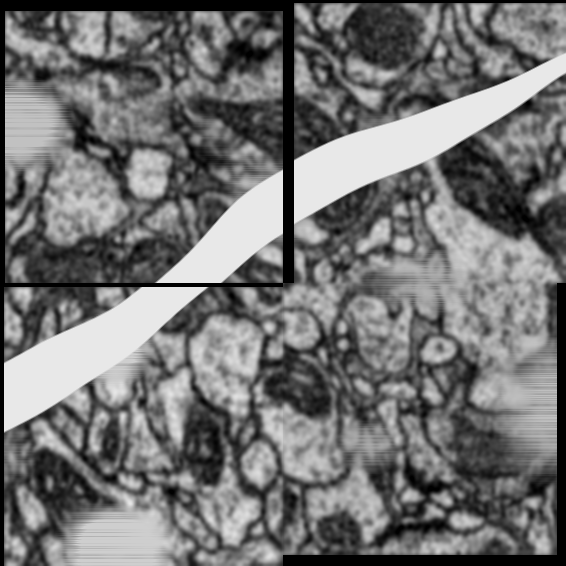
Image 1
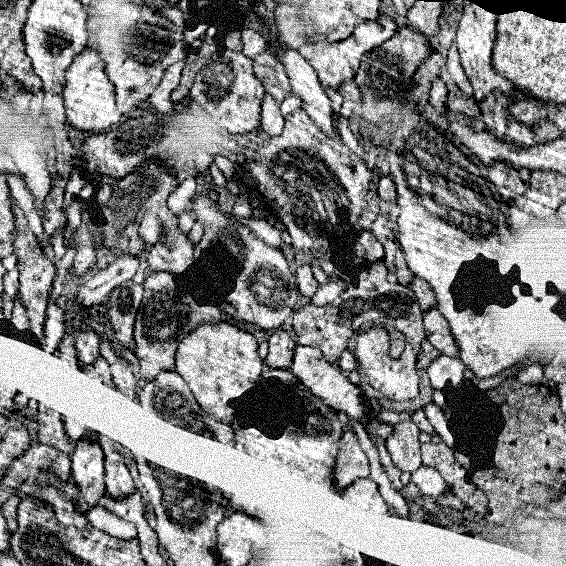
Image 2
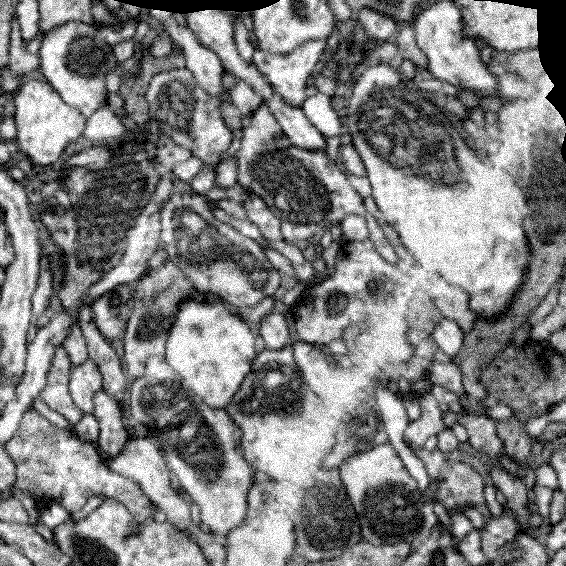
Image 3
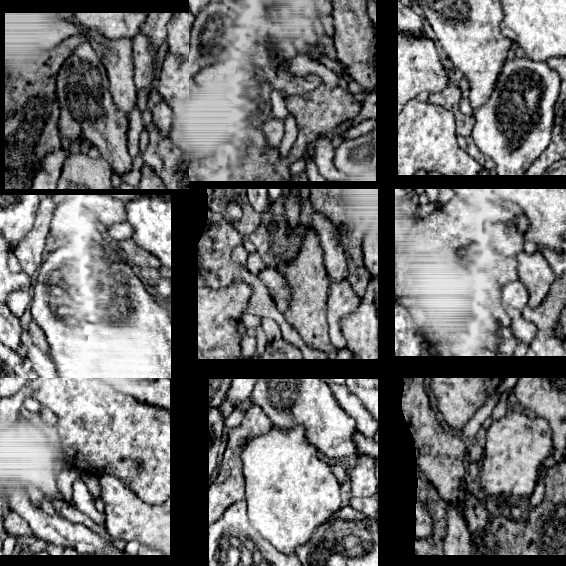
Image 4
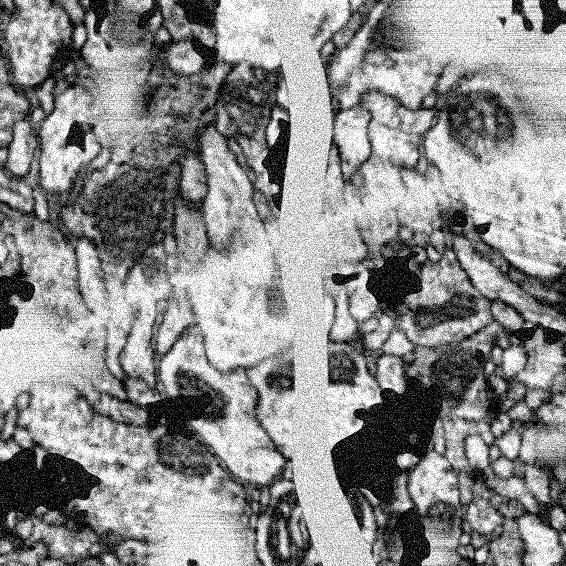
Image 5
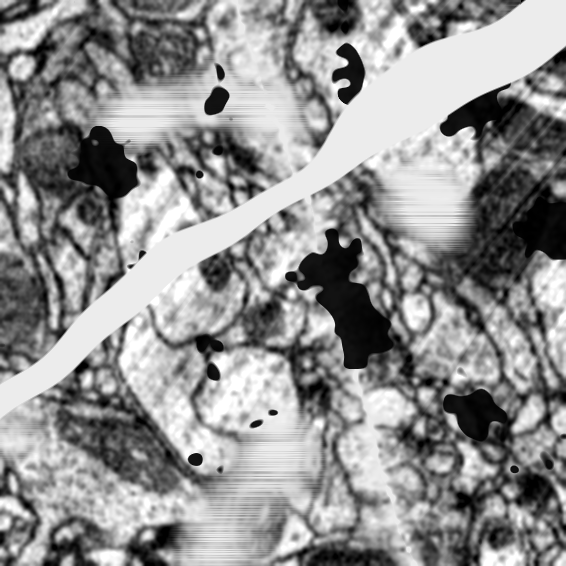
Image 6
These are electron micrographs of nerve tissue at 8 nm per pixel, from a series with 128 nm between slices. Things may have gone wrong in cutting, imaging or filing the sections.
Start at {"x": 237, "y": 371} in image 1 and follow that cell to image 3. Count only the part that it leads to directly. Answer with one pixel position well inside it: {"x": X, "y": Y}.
{"x": 212, "y": 351}

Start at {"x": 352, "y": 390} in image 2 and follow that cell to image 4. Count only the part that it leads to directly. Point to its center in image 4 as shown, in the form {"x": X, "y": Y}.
{"x": 406, "y": 340}

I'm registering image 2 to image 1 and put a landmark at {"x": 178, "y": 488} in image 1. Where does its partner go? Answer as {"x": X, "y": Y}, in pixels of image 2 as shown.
{"x": 161, "y": 545}

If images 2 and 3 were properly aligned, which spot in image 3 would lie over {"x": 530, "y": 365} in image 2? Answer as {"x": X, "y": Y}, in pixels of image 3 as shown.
{"x": 532, "y": 316}

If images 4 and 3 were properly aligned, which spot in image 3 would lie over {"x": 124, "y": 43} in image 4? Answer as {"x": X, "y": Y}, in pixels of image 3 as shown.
{"x": 217, "y": 62}

